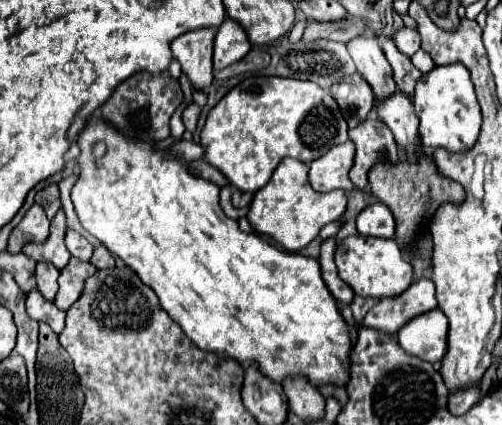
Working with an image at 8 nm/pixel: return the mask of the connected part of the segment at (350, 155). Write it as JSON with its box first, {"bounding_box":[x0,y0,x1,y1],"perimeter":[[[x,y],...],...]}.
{"bounding_box":[308,141,354,191],"perimeter":[[[352,141],[332,147],[324,157],[310,163],[310,167],[308,167],[310,185],[316,191],[332,191],[332,189],[350,191],[350,189],[354,189],[352,181],[348,179],[352,161],[354,161],[354,143]]]}

